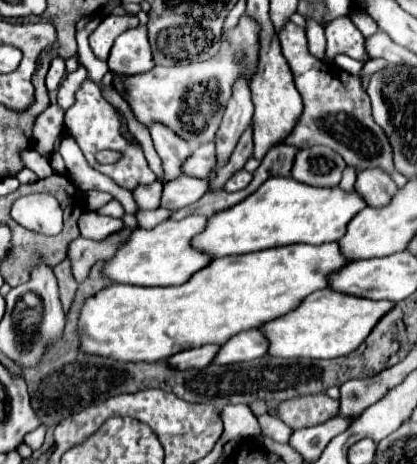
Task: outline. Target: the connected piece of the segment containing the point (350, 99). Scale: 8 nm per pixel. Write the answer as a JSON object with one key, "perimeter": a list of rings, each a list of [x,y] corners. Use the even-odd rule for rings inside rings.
{"perimeter":[[[289,21],[278,35],[282,53],[291,67],[295,87],[303,99],[303,113],[299,115],[293,131],[281,141],[283,145],[291,145],[297,149],[327,145],[343,155],[347,165],[355,165],[357,171],[361,167],[385,167],[385,171],[393,171],[393,155],[385,133],[371,117],[369,95],[361,85],[357,75],[349,75],[337,65],[321,63],[311,57],[307,51],[305,30]]]}

